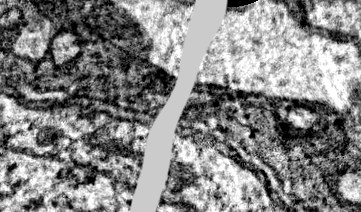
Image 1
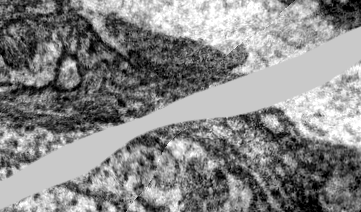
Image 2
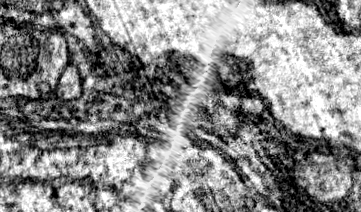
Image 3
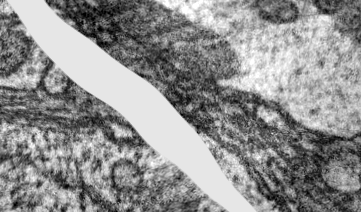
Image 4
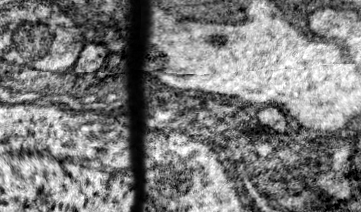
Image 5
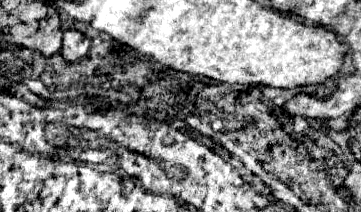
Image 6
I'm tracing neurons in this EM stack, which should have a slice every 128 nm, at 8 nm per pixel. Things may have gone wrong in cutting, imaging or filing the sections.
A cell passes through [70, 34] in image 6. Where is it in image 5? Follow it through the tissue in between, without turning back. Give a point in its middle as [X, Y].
[93, 58]

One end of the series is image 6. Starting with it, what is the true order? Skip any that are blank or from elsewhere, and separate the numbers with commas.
6, 1, 5, 4, 2, 3

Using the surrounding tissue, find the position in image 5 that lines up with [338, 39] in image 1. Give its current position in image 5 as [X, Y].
[314, 35]

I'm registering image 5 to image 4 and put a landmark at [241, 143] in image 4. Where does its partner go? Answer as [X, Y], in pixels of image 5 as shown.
[228, 144]

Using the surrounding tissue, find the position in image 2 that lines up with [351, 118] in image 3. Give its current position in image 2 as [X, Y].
[358, 131]

